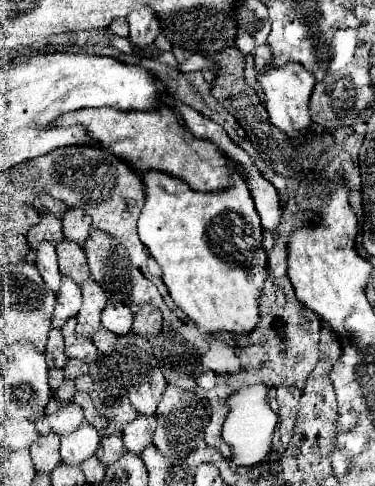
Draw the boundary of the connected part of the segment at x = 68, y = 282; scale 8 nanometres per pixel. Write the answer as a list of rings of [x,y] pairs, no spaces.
[[[62,277],[60,293],[56,297],[56,309],[54,309],[52,327],[62,329],[70,317],[76,317],[76,313],[80,311],[80,305],[82,305],[80,287],[70,277]]]

